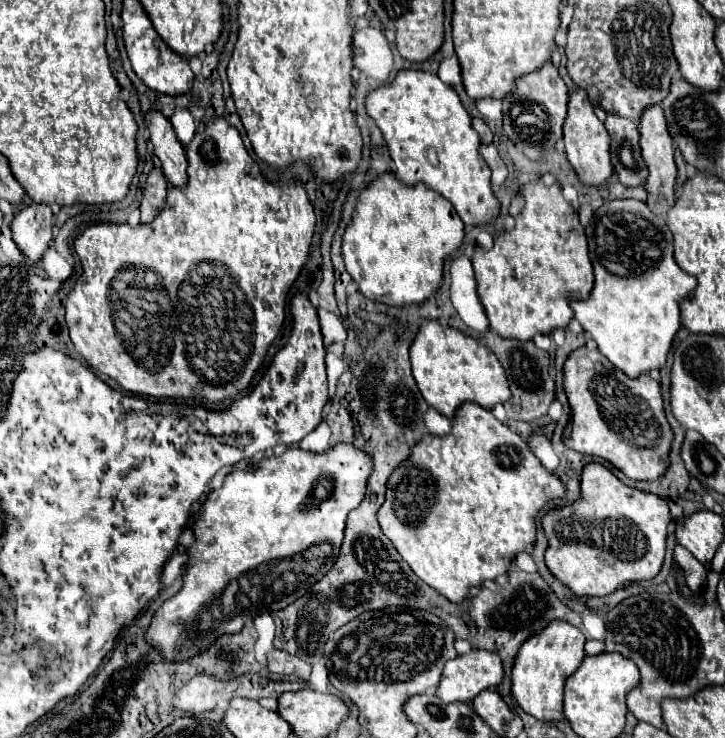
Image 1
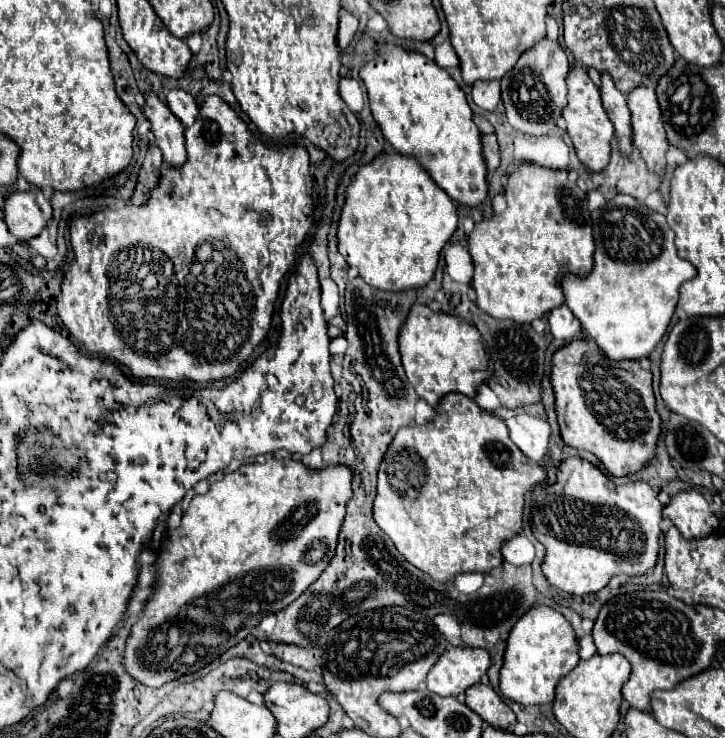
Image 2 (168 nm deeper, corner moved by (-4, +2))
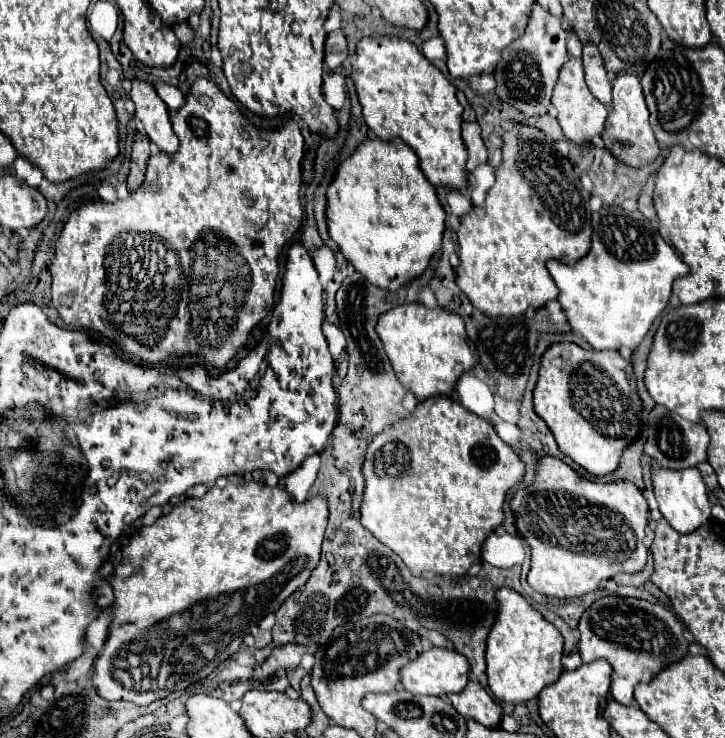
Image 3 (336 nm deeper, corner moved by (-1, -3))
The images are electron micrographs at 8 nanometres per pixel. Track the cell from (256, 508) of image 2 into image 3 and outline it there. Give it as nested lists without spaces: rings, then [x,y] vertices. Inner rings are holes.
[[[251,480],[251,482],[243,482],[243,484],[229,482],[225,488],[215,486],[203,498],[187,498],[185,502],[177,504],[169,514],[159,516],[151,526],[143,526],[143,528],[135,530],[131,534],[129,542],[125,546],[121,546],[123,560],[113,566],[111,580],[109,580],[109,586],[113,588],[111,628],[109,628],[105,648],[95,658],[95,664],[93,664],[91,684],[93,684],[95,692],[107,702],[125,700],[135,706],[147,706],[149,702],[161,700],[161,698],[169,696],[171,692],[185,690],[189,684],[207,678],[223,660],[227,660],[231,654],[235,654],[239,650],[239,642],[247,634],[251,634],[251,630],[267,614],[275,612],[285,602],[287,596],[291,596],[297,588],[301,588],[307,582],[307,578],[309,578],[311,570],[317,566],[317,560],[321,554],[325,526],[327,526],[327,502],[323,502],[323,498],[315,496],[303,504],[295,504],[295,502],[291,502],[291,498],[287,496],[287,492],[281,486],[269,488],[267,484],[259,484],[259,482]]]

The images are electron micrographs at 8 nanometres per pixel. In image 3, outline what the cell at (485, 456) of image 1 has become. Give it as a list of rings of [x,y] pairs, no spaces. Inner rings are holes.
[[[435,396],[435,398],[427,398],[423,402],[417,404],[417,408],[403,418],[401,422],[395,422],[393,426],[389,426],[387,430],[379,432],[371,444],[367,446],[365,452],[365,462],[363,462],[363,478],[365,478],[365,490],[363,490],[363,502],[361,502],[361,524],[385,546],[389,546],[405,564],[407,568],[413,570],[415,576],[423,576],[423,574],[435,574],[435,576],[451,576],[451,578],[459,578],[465,576],[473,566],[481,564],[479,556],[481,556],[481,542],[485,542],[485,538],[491,534],[491,528],[499,526],[503,522],[503,502],[507,496],[507,490],[515,484],[519,484],[523,480],[525,474],[525,464],[519,460],[519,456],[511,450],[511,446],[507,446],[493,430],[491,422],[479,418],[477,414],[469,412],[467,408],[463,408],[455,398],[449,396]]]

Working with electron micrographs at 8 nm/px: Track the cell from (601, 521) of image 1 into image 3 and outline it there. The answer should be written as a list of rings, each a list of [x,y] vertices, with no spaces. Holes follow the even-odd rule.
[[[555,456],[539,458],[533,484],[525,490],[519,488],[511,498],[517,532],[531,548],[531,570],[527,574],[529,586],[539,594],[553,598],[579,598],[601,588],[601,580],[613,578],[617,572],[631,574],[643,570],[647,562],[647,548],[643,544],[647,510],[647,500],[629,480],[601,484],[581,478],[571,466]]]

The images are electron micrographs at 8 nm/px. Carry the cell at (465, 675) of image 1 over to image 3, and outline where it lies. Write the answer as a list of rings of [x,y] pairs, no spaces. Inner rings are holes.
[[[431,648],[401,668],[401,684],[411,694],[445,696],[461,692],[469,682],[467,658],[455,650]]]

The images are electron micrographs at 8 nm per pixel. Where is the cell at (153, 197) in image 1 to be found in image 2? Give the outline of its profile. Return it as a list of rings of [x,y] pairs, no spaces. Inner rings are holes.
[[[150,145],[148,155],[140,167],[140,175],[138,175],[138,185],[132,197],[132,203],[136,207],[144,207],[148,203],[150,191],[158,185],[160,179],[160,167],[162,167],[162,151],[156,145]]]

